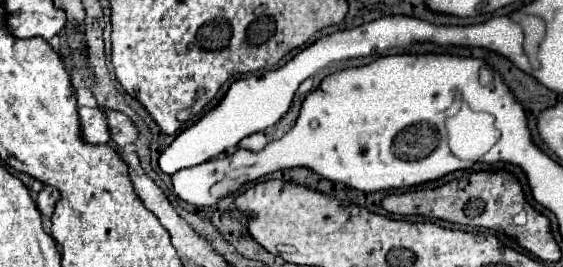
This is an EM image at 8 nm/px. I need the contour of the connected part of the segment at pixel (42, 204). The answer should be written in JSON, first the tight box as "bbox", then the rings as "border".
{"bbox":[36,186,60,216],"border":[[[44,186],[44,188],[40,190],[38,198],[36,198],[38,210],[40,210],[44,216],[52,216],[58,198],[60,198],[60,192],[58,192],[56,188],[52,188],[52,186]]]}

